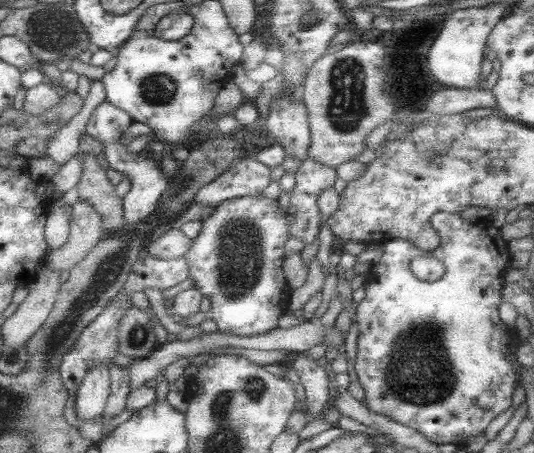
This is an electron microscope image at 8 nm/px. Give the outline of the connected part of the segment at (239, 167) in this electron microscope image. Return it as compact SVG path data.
M247 157L197 190L192 201L216 207L228 199L261 194L271 182L270 172L271 168L256 158Z

